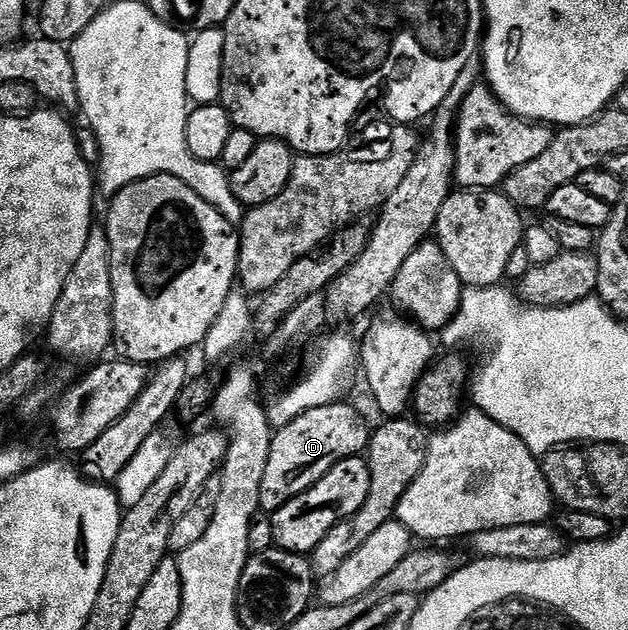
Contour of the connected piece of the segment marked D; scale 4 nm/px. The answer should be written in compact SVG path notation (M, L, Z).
M343 404L310 409L285 427L274 430L265 475L261 475L259 508L262 512L276 513L289 499L313 487L313 483L320 481L337 462L360 456L366 450L369 425L367 429L366 419L353 406Z

